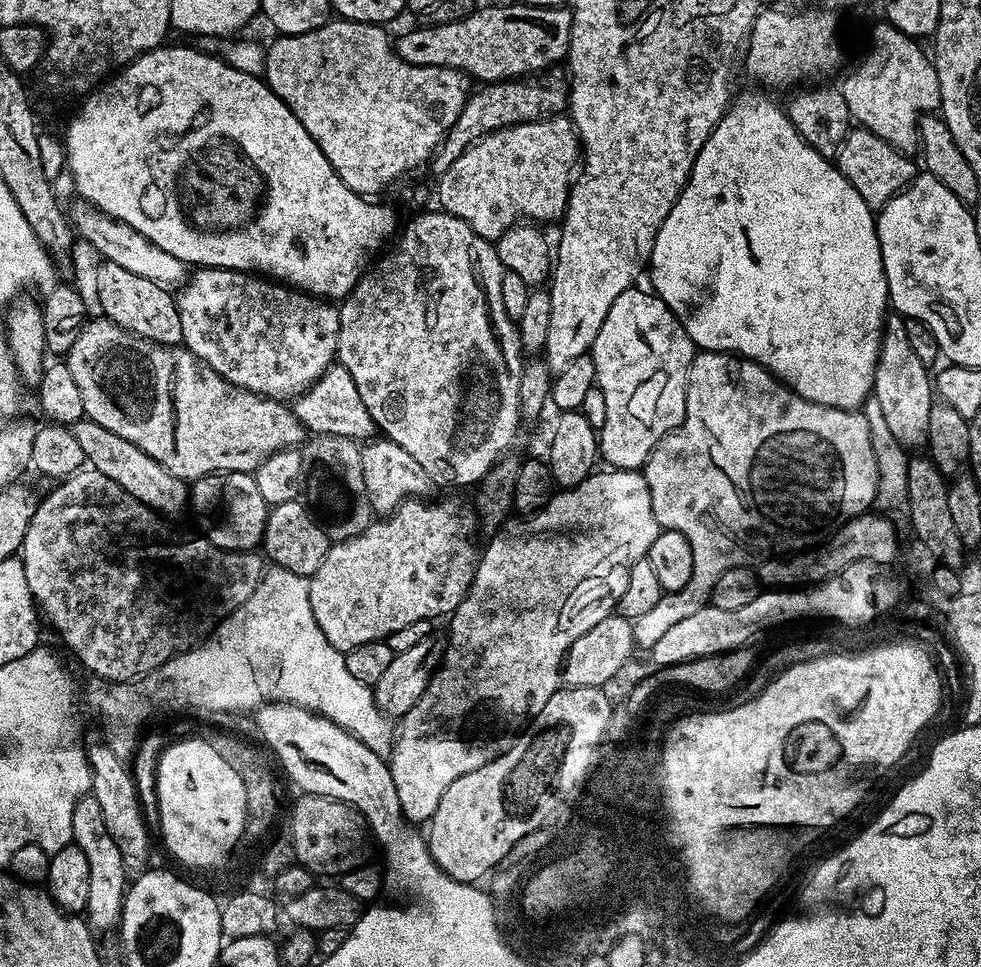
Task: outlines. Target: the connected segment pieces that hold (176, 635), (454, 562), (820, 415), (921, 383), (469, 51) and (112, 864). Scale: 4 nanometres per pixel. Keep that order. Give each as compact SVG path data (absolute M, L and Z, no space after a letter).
M88 466L72 476L59 481L56 488L43 501L36 505L34 518L29 522L22 549L22 559L26 570L26 582L30 586L30 594L36 599L36 607L42 613L43 619L52 623L54 631L60 635L60 640L93 672L101 676L104 682L131 682L158 670L158 666L165 664L170 658L174 658L180 652L186 652L199 644L213 627L225 620L258 586L258 582L265 574L266 564L259 551L227 552L224 548L216 548L203 538L196 540L171 540L163 536L164 528L159 524L157 513L145 504L139 504L130 494L123 492L117 484L110 482L106 474L96 471Z
M424 498L406 500L383 518L373 519L371 526L362 530L362 534L329 547L326 558L322 558L322 566L318 566L318 570L314 570L314 574L308 577L308 585L310 586L310 610L314 610L314 622L318 622L318 630L322 630L322 634L326 634L326 642L330 642L330 646L334 646L339 652L346 653L354 650L354 646L366 646L366 642L387 641L388 636L394 634L394 630L403 630L405 626L410 626L410 622L435 621L436 616L445 615L444 617L447 617L455 612L456 607L464 601L476 573L476 561L478 559L476 518L471 507L463 508L456 500L435 500L433 499L431 502Z
M703 350L697 351L688 371L684 421L672 432L667 432L658 442L658 446L654 446L654 450L649 454L648 461L644 463L642 471L646 478L646 486L650 490L650 506L654 508L654 518L660 524L661 529L678 530L678 534L686 534L686 542L695 545L698 540L696 537L696 516L700 520L712 516L713 522L720 527L716 536L712 536L708 540L708 552L712 555L716 568L697 567L696 572L690 574L690 582L686 582L686 586L682 586L682 590L667 593L650 611L642 614L642 618L632 621L634 645L637 649L644 648L644 650L650 650L654 646L654 642L659 642L676 623L690 618L690 614L698 614L698 610L702 610L709 603L714 582L718 582L720 573L725 572L727 568L755 565L757 562L763 561L769 554L775 553L772 552L775 548L807 549L812 546L807 546L807 544L812 544L815 540L827 541L828 537L840 529L845 522L853 520L856 516L865 515L873 507L876 499L876 479L878 479L878 470L874 462L874 446L870 446L870 426L866 426L863 411L842 410L841 408L822 406L818 402L810 402L794 390L790 390L782 381L771 376L762 365L755 364L753 360L747 360L744 356L737 356L730 352L706 352Z
M899 314L889 315L884 321L872 396L878 406L882 406L882 415L886 417L886 423L900 445L906 450L920 450L928 442L930 410L934 403L934 380L929 365L924 364L918 354L914 354L904 321L905 317Z
M514 2L510 6L477 7L466 18L449 24L433 24L424 28L412 28L399 41L395 41L396 53L414 66L438 66L456 68L467 74L473 81L495 82L497 80L515 80L531 76L537 72L551 69L565 59L568 43L572 40L572 14L567 7L535 8L527 2Z
M92 795L83 796L74 806L74 826L72 827L72 843L79 846L82 854L86 854L86 862L90 869L90 894L86 897L86 923L93 933L108 932L120 922L120 911L124 905L126 881L130 873L122 862L122 853L110 838L110 830L106 830L106 821L102 815L102 806Z

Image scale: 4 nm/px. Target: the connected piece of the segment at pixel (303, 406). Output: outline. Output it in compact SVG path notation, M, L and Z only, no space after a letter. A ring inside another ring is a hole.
M338 362L333 363L331 368L327 368L322 378L318 378L318 382L310 385L306 392L295 397L294 411L302 422L302 426L308 429L309 433L318 436L341 436L357 442L367 442L373 439L378 432L374 418L370 418L370 410L362 406L362 397L358 394L358 386L354 386L354 378L350 378L350 370L346 370Z

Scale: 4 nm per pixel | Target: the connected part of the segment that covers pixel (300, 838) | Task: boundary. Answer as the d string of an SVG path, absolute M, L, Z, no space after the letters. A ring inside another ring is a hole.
M331 796L299 797L301 800L292 808L292 844L296 851L295 863L308 868L317 877L339 878L343 872L361 867L364 856L364 843L370 836L360 815L348 804L333 800Z

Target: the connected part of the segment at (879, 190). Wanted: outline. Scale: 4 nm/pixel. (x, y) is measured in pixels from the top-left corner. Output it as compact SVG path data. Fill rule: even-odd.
M856 126L849 131L848 137L837 150L834 163L842 175L848 179L850 186L854 186L858 194L862 194L862 202L866 202L873 210L879 210L904 191L917 176L918 164L916 168L912 159L911 155L892 148L890 142L882 142L878 134Z

